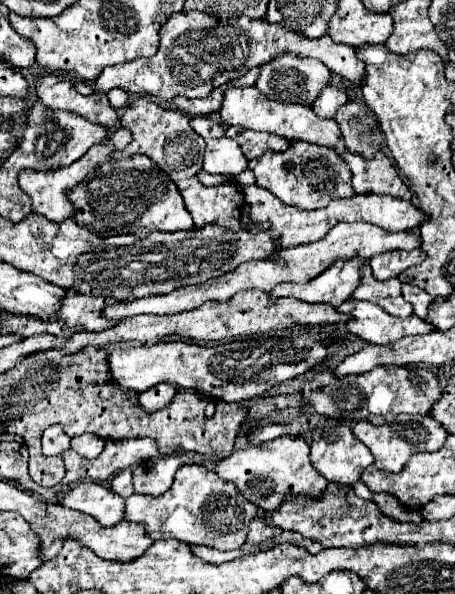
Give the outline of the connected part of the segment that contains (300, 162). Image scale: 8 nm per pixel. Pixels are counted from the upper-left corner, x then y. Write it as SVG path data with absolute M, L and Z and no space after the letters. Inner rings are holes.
M291 142L283 152L267 150L263 156L253 158L249 168L255 172L257 186L275 194L281 202L301 210L315 210L327 206L331 200L351 198L355 194L351 188L351 170L347 162L329 146Z

